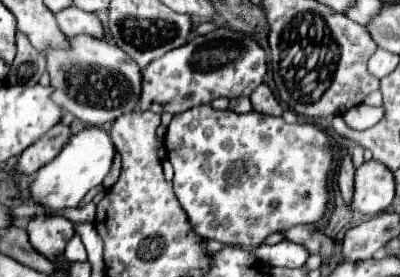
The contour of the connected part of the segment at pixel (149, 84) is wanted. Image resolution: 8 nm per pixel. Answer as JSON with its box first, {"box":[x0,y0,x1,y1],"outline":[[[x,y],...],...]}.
{"box":[139,27,265,113],"outline":[[[221,27],[207,35],[195,35],[183,47],[177,47],[147,65],[143,69],[143,95],[139,107],[155,113],[179,113],[195,105],[211,103],[217,97],[245,97],[263,83],[265,73],[265,51],[259,43],[247,33]]]}

